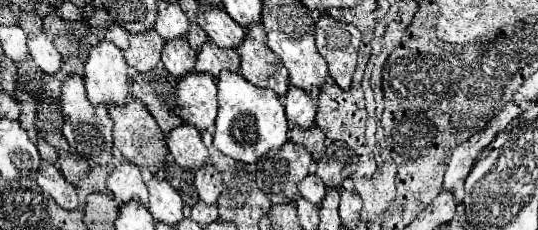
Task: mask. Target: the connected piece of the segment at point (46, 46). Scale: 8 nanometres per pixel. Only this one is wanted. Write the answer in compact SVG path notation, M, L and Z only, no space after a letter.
M44 32L36 38L28 38L28 48L32 54L32 60L38 64L38 68L46 74L56 74L62 66L62 56L54 48L52 38L48 38Z

